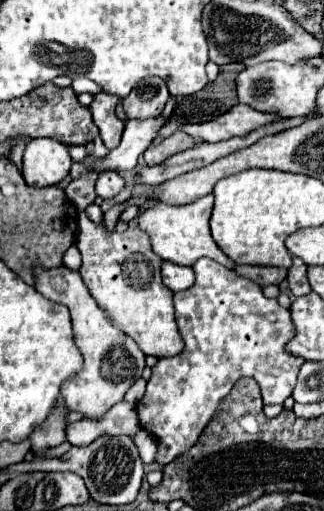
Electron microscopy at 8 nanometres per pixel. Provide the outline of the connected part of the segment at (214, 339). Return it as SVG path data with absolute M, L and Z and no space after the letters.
M204 257L196 261L192 269L196 273L194 285L174 293L176 323L184 339L184 351L176 357L160 359L156 367L152 367L152 377L148 381L146 393L138 403L138 417L142 429L146 429L158 439L160 449L156 455L156 463L160 465L172 463L178 455L188 451L198 441L204 427L214 419L216 411L220 409L222 399L232 391L234 383L240 377L254 377L258 381L264 405L282 405L292 395L298 371L304 363L304 359L284 351L284 345L294 335L288 309L284 309L276 299L268 299L262 289L250 279L236 275L234 271L212 259Z

